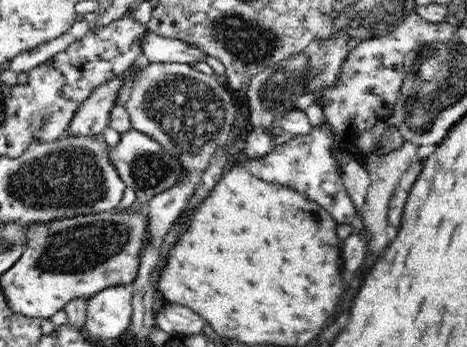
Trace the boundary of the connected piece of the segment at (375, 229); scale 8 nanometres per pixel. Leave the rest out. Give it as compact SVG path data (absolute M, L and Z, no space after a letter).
M403 141L399 149L392 150L385 155L370 154L363 165L370 177L370 186L367 190L364 206L361 207L361 218L364 223L363 230L367 230L367 234L371 234L371 256L382 256L386 246L388 246L388 232L390 232L387 217L389 200L394 194L396 185L400 177L410 166L412 162L418 158L418 148L414 142Z

